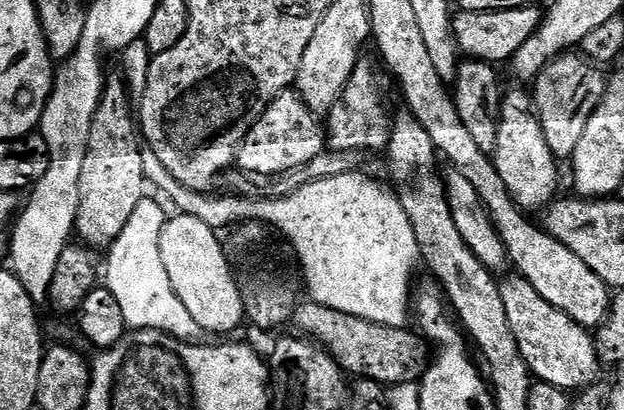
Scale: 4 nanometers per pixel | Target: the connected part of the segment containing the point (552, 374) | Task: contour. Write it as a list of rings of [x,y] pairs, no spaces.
[[[510,276],[499,281],[501,300],[505,303],[505,319],[509,319],[513,339],[517,339],[517,347],[521,351],[525,363],[531,368],[532,374],[538,380],[564,391],[572,391],[571,389],[579,391],[590,385],[595,380],[599,367],[599,356],[595,354],[594,336],[576,321],[569,319],[569,315],[565,315],[565,311],[557,311],[557,307],[553,307],[553,303],[545,303],[545,299],[541,299],[541,295],[537,295],[537,291],[533,291],[533,287],[524,277]]]

